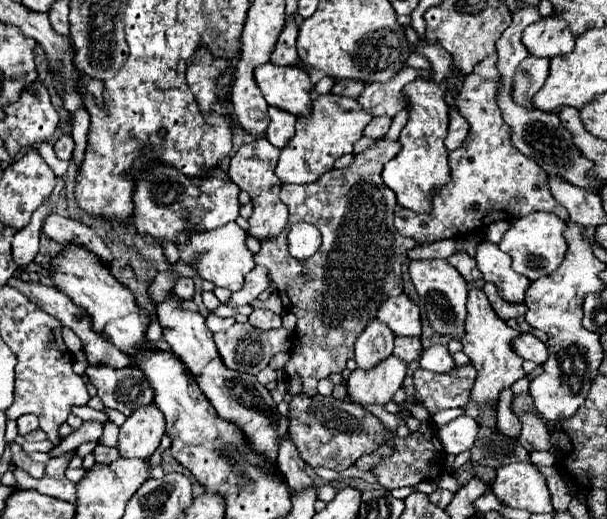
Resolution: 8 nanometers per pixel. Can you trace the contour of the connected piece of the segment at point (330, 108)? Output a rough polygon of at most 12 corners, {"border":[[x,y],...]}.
{"border":[[319,95],[281,149],[281,183],[313,183],[371,121],[357,99]]}

